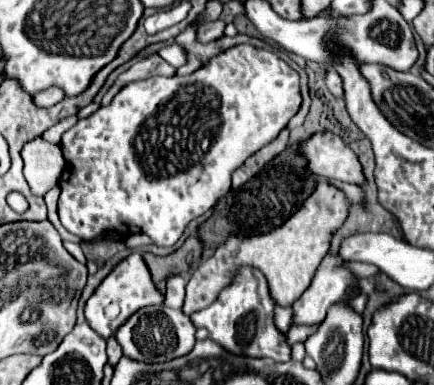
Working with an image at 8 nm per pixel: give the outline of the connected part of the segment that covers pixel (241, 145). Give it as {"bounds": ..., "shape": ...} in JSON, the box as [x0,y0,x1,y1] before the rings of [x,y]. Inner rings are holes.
{"bounds":[58,45,302,247],"shape":[[[238,45],[238,47],[232,47],[224,53],[220,53],[214,59],[210,59],[204,67],[200,67],[198,71],[194,71],[192,75],[186,75],[186,77],[178,77],[178,75],[154,77],[154,79],[134,81],[134,83],[126,85],[114,97],[114,101],[110,105],[100,107],[96,113],[92,113],[86,119],[80,119],[70,131],[66,131],[62,135],[60,147],[62,147],[62,153],[66,159],[66,171],[60,177],[60,199],[58,199],[58,215],[60,215],[62,225],[84,241],[92,241],[98,235],[102,235],[104,231],[114,231],[124,237],[130,233],[146,233],[152,239],[152,243],[156,243],[160,247],[172,247],[174,237],[180,237],[192,219],[202,215],[202,209],[212,209],[214,201],[218,201],[222,195],[228,193],[232,171],[238,169],[252,153],[256,153],[266,143],[270,143],[296,115],[296,111],[300,109],[300,103],[302,103],[302,97],[300,97],[298,73],[292,67],[288,67],[274,51],[256,49],[250,45]]]}

